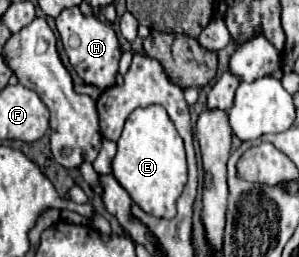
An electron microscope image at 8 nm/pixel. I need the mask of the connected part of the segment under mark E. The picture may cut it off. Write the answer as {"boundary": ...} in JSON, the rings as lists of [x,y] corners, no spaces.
{"boundary":[[[162,106],[136,108],[118,138],[118,152],[112,160],[112,174],[120,186],[130,194],[130,198],[150,216],[174,218],[176,202],[182,196],[188,178],[186,152],[176,126],[170,122]]]}

